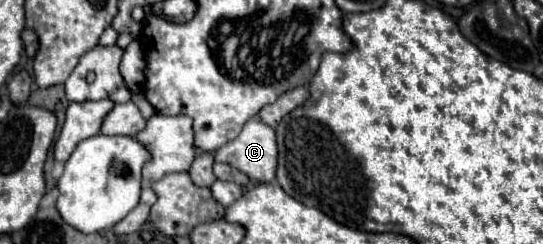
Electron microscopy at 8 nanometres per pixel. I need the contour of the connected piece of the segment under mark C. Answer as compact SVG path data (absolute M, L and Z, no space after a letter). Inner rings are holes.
M250 119L234 141L222 145L214 153L216 161L242 171L252 183L274 181L276 157L276 133L258 119Z

